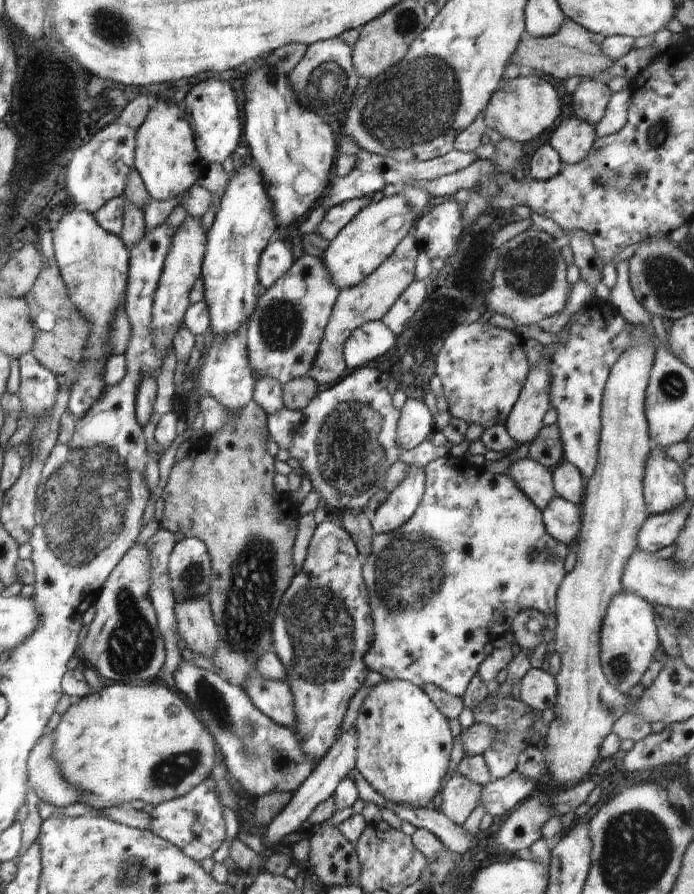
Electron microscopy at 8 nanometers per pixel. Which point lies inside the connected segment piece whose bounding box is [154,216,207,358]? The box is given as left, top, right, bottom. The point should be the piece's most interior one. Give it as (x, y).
(184, 264)

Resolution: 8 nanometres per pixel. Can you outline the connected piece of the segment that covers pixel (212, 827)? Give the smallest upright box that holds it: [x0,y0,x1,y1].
[148,779,226,862]

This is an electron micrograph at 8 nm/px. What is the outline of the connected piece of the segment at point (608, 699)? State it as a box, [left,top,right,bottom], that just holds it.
[545,326,660,789]

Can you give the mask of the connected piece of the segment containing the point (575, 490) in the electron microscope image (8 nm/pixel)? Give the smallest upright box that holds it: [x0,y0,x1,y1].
[551,461,585,505]

